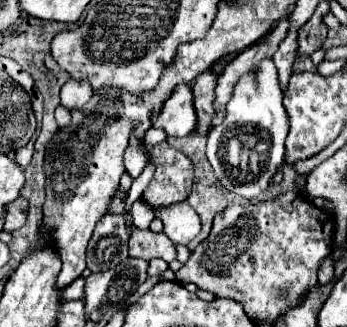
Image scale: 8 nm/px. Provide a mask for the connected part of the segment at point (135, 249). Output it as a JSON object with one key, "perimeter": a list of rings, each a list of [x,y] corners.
{"perimeter":[[[135,225],[129,227],[129,255],[151,261],[155,257],[165,259],[167,263],[177,259],[175,243],[165,233],[153,233],[151,229],[139,229]]]}

